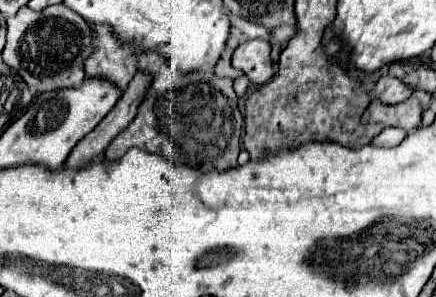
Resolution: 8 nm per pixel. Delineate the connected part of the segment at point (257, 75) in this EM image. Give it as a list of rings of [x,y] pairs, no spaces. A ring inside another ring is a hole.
[[[253,39],[241,43],[233,53],[231,65],[243,71],[253,85],[265,85],[275,75],[271,45],[265,39]]]

